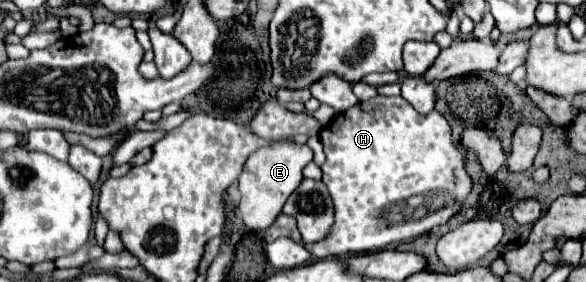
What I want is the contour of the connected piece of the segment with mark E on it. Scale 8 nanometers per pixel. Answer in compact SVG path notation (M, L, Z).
M280 140L272 146L260 148L246 160L242 174L238 176L238 190L240 190L240 204L238 216L242 224L252 230L260 232L266 230L276 216L282 212L286 198L298 188L302 182L302 170L312 160L312 150L306 144L294 144L292 140Z

